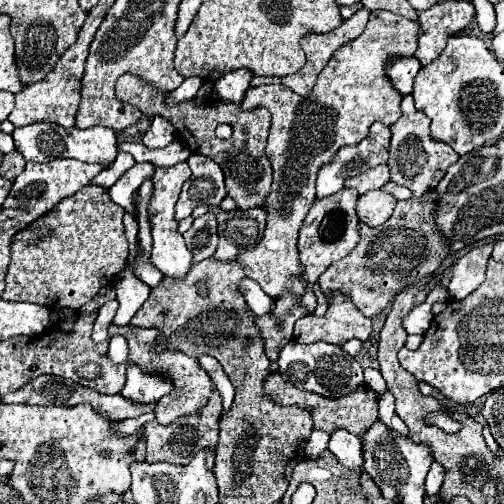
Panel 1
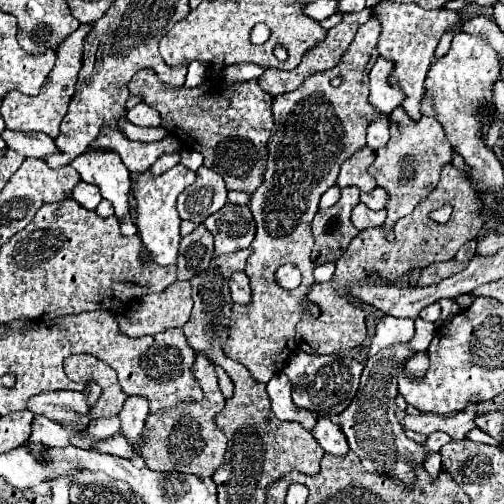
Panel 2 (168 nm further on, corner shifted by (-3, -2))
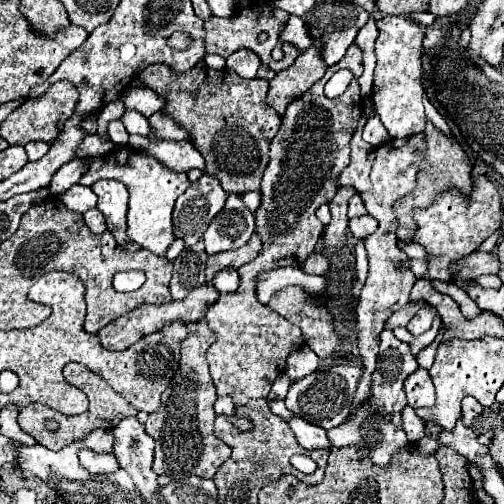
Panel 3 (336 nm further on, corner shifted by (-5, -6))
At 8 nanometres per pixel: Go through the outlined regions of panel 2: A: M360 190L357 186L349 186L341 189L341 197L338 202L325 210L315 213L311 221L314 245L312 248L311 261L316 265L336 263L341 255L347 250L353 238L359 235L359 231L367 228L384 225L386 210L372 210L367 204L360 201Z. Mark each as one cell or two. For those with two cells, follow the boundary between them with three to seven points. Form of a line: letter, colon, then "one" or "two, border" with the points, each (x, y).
A: two, border (360, 201), (350, 213), (350, 221), (359, 230)

